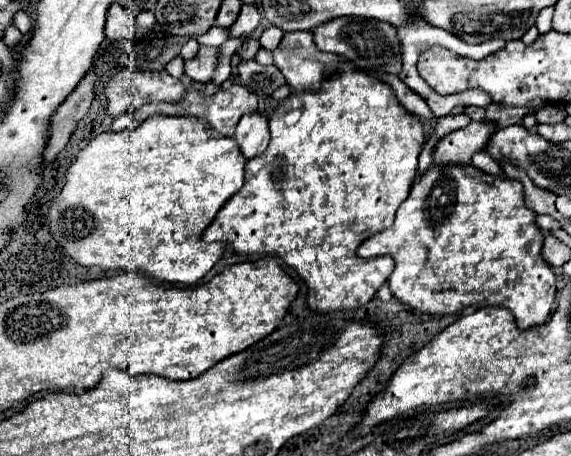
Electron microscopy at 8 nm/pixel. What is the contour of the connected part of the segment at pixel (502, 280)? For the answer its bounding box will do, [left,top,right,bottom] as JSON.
[357,165,555,331]

